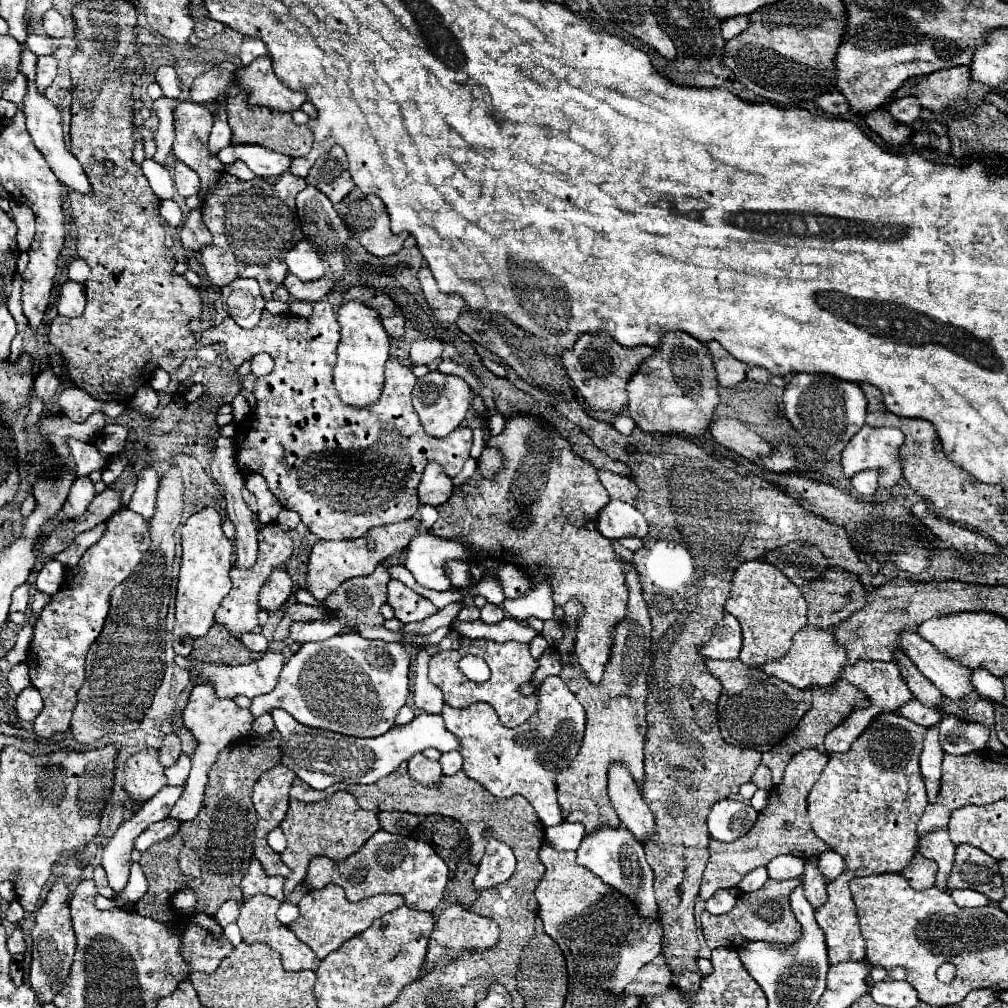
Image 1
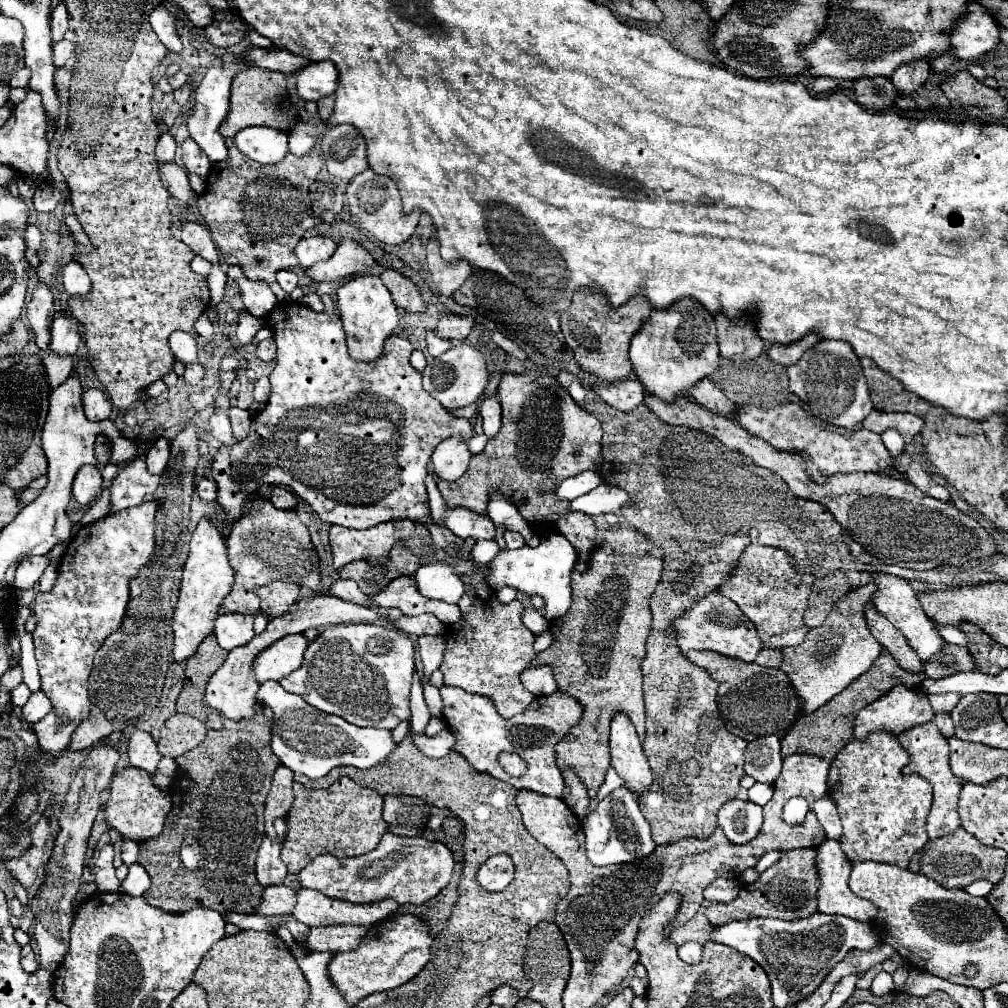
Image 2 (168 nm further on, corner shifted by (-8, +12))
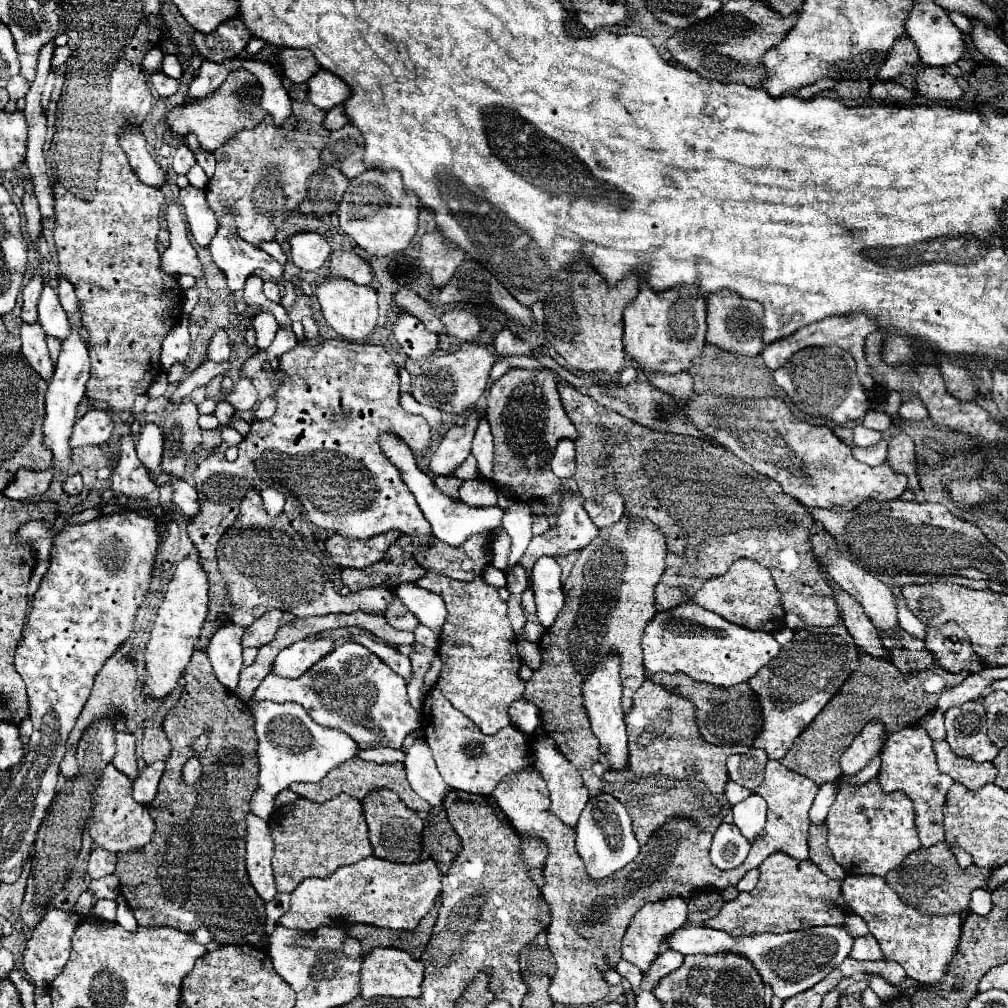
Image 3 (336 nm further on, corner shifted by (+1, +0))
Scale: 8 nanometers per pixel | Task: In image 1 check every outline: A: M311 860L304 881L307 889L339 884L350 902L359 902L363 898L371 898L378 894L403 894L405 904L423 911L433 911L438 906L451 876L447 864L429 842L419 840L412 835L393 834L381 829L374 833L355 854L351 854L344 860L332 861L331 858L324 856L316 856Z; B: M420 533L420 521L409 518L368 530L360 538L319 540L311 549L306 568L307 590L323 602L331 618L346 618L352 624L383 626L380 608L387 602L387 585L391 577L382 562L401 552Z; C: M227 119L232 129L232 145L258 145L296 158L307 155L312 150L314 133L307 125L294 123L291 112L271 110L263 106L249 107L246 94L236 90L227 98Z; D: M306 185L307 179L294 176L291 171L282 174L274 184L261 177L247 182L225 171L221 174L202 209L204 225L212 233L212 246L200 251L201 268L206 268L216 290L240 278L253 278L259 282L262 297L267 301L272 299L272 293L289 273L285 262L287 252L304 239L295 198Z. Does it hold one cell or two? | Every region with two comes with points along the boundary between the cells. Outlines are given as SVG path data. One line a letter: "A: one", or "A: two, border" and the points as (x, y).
A: one
B: two, border (381, 563), (366, 575), (346, 579), (323, 601)
C: one
D: one

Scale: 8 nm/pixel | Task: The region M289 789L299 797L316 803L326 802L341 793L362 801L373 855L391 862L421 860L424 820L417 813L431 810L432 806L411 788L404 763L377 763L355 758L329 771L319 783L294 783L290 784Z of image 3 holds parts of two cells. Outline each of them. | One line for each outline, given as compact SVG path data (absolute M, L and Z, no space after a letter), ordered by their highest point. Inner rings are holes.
M355 758L347 762L347 764L335 767L334 770L329 771L325 778L323 778L323 781L319 783L294 783L290 784L289 789L295 792L295 794L298 794L299 797L311 802L322 803L326 802L326 800L331 800L331 798L341 793L348 794L352 798L363 801L371 792L385 787L395 792L395 794L401 798L401 801L415 813L432 809L431 804L428 804L426 800L422 800L420 796L414 792L413 788L411 788L406 777L406 767L402 762L377 763Z
M386 787L377 789L363 799L362 805L373 855L391 862L412 863L421 860L424 820L410 810L395 792Z

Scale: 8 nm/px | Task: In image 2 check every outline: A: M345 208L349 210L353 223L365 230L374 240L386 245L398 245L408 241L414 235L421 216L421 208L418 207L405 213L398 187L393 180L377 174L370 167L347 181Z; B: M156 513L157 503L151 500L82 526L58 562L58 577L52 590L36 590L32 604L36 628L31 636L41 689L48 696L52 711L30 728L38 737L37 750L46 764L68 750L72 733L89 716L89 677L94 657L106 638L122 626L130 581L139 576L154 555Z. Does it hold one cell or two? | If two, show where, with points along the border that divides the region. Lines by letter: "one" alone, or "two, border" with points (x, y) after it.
A: one
B: one

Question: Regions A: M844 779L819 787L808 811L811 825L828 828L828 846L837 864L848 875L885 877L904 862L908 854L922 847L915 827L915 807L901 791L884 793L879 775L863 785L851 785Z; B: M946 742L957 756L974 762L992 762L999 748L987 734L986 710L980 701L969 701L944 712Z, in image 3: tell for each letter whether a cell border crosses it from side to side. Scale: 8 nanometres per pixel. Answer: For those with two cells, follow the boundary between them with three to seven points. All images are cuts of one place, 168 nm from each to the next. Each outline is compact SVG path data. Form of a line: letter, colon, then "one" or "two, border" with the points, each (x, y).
A: two, border (839, 782), (836, 796), (826, 816), (826, 824)
B: one

